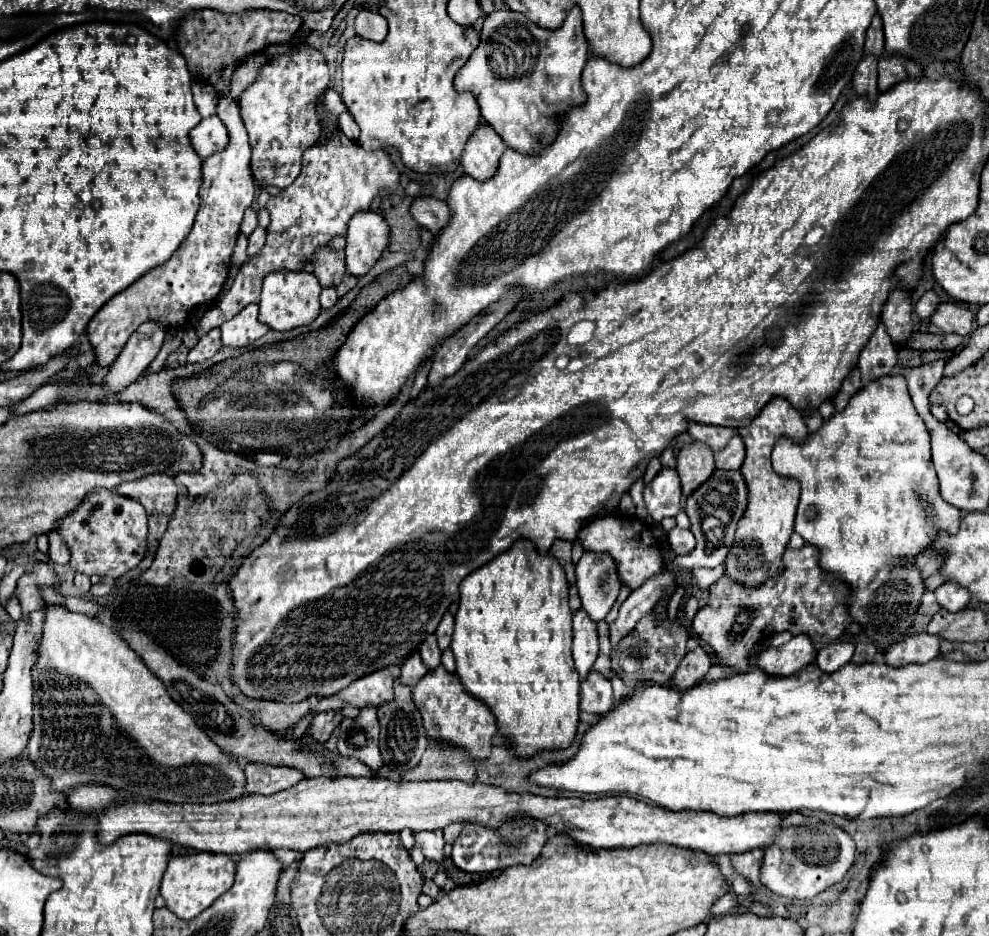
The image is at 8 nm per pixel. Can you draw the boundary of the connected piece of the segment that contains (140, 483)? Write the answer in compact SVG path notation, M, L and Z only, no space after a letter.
M164 473L146 475L142 479L122 483L116 491L124 497L130 497L142 503L142 507L148 513L148 525L150 525L148 545L154 547L156 541L164 535L168 527L168 519L172 517L172 511L176 509L178 489L174 479Z

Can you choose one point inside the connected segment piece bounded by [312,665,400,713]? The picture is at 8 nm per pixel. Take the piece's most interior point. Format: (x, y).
(371, 691)

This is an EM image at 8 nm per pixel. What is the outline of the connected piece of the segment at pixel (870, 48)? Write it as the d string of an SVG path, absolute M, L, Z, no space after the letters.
M874 15L868 31L866 31L866 45L864 45L866 53L872 53L876 57L884 55L884 31L882 31L882 19L878 15Z

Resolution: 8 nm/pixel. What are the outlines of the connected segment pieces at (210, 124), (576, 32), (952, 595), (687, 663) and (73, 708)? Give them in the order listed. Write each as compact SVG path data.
M212 115L202 119L192 131L190 131L190 143L194 151L200 155L200 159L208 159L208 155L214 155L228 145L228 131L224 123Z
M574 7L556 31L540 29L522 13L494 11L482 27L482 41L454 79L456 91L470 91L486 123L508 147L522 155L536 155L550 145L566 113L586 103L580 75L588 59L580 7Z
M944 583L940 585L936 591L934 591L938 603L948 609L950 613L956 613L956 611L962 611L964 607L968 607L970 603L970 595L968 591L964 591L964 587L956 587L956 583Z
M696 647L694 651L684 655L682 663L678 665L676 673L672 675L670 685L674 685L674 687L692 687L708 673L710 665L712 665L712 661L710 661L708 653L702 647Z
M34 563L34 571L24 573L18 579L18 595L20 595L20 605L22 605L22 615L28 615L30 611L36 609L46 609L46 621L44 621L44 635L40 641L40 649L38 649L38 663L32 669L32 679L34 679L34 731L28 743L28 757L34 761L34 765L44 771L50 779L52 779L52 787L56 789L70 789L74 785L80 783L96 783L96 785L108 785L114 789L120 789L128 795L140 797L140 799L154 799L154 801L172 801L172 803L218 803L218 801L232 801L244 795L244 771L238 765L238 761L234 757L230 757L228 753L224 753L204 731L200 731L200 727L196 727L192 715L188 715L180 705L176 705L172 701L172 697L168 695L166 687L160 683L160 679L156 679L156 675L152 675L152 671L148 671L148 667L144 665L144 661L128 647L128 643L114 633L114 629L106 623L102 623L100 619L92 619L88 615L80 615L80 613L72 613L60 605L48 605L42 599L42 589L50 587L50 589L58 589L58 575L54 573L54 569L50 567L50 563Z

